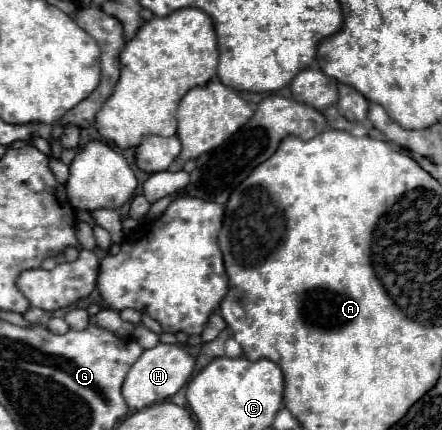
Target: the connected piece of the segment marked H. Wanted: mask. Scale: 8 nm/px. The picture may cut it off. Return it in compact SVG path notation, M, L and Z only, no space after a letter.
M158 342L154 348L144 350L142 356L128 370L128 376L122 386L124 400L132 410L142 410L146 406L152 406L154 402L174 396L190 380L192 372L194 372L194 358L190 356L188 350L184 350L184 346Z

